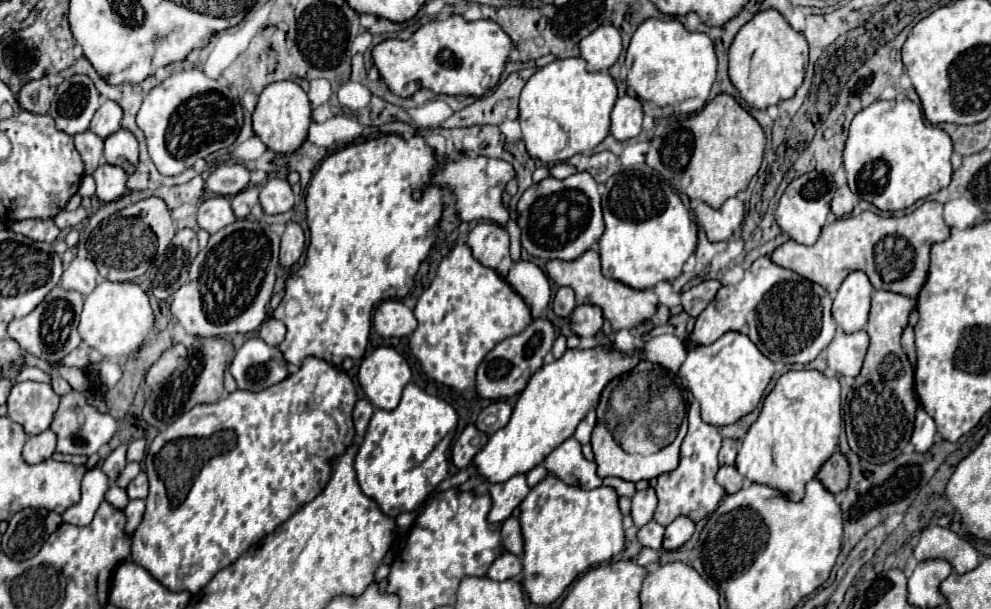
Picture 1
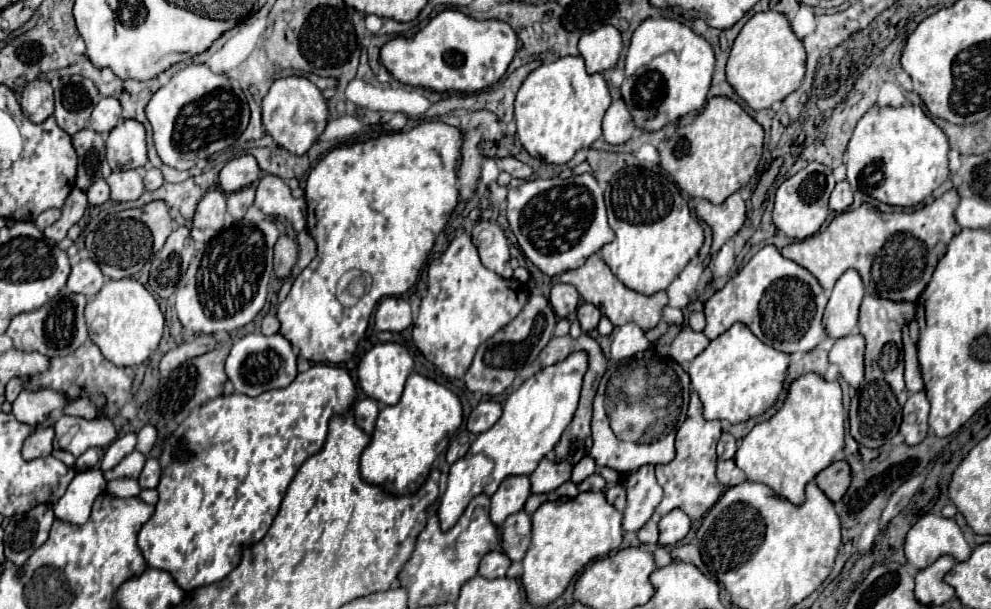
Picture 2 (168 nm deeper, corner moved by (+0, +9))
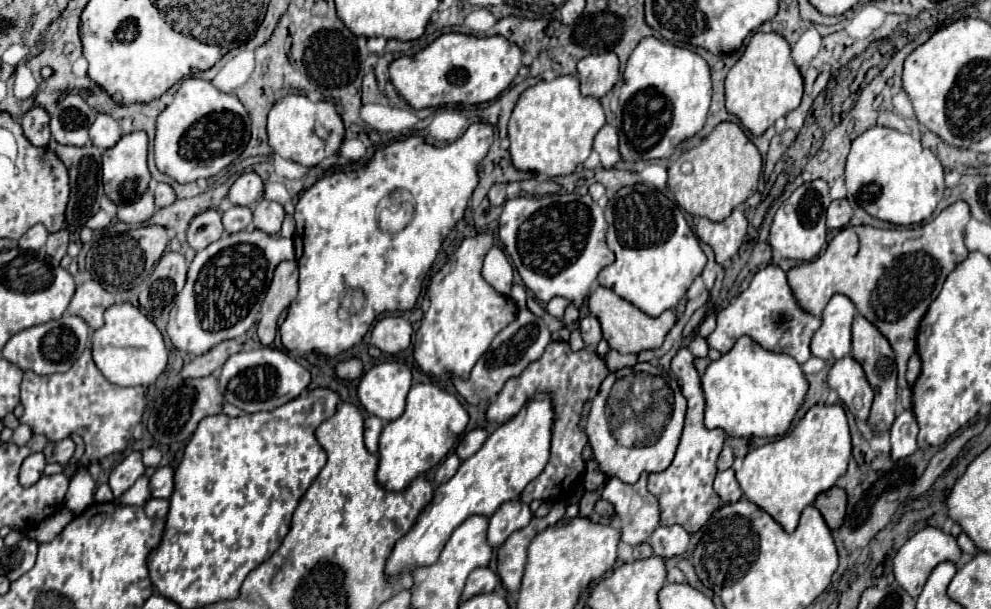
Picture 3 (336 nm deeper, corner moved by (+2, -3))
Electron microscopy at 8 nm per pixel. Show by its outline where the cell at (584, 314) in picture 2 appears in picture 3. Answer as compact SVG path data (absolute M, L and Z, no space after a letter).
M585 317L581 323L579 323L579 331L583 335L583 341L585 345L589 347L597 347L597 343L601 341L601 327L599 327L599 321L595 317Z

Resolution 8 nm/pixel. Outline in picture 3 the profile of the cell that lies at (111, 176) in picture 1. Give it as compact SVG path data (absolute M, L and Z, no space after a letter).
M145 191L143 197L131 201L131 203L119 203L117 205L117 217L125 223L143 223L155 213L153 205L153 193Z

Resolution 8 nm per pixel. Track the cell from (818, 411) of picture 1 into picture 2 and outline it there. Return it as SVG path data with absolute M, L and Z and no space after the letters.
M807 373L807 375L801 375L789 387L789 393L781 411L769 421L753 427L751 433L741 441L741 447L735 453L735 463L747 475L749 481L765 483L779 497L791 501L793 505L801 505L805 501L805 485L835 461L835 455L843 449L843 445L845 445L845 409L841 401L839 381L825 381L815 373Z

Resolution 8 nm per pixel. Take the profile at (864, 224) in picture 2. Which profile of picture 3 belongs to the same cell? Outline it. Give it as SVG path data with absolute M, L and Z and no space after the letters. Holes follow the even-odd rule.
M955 201L943 209L933 221L913 229L875 229L875 227L845 227L813 261L805 261L789 269L789 285L799 299L799 305L813 315L821 315L835 293L847 295L857 311L875 323L889 339L899 373L899 397L903 409L911 409L911 385L905 377L907 361L915 353L915 333L927 307L939 295L945 277L957 263L967 257L963 243L963 227L971 217L965 201ZM859 235L865 235L865 245Z

